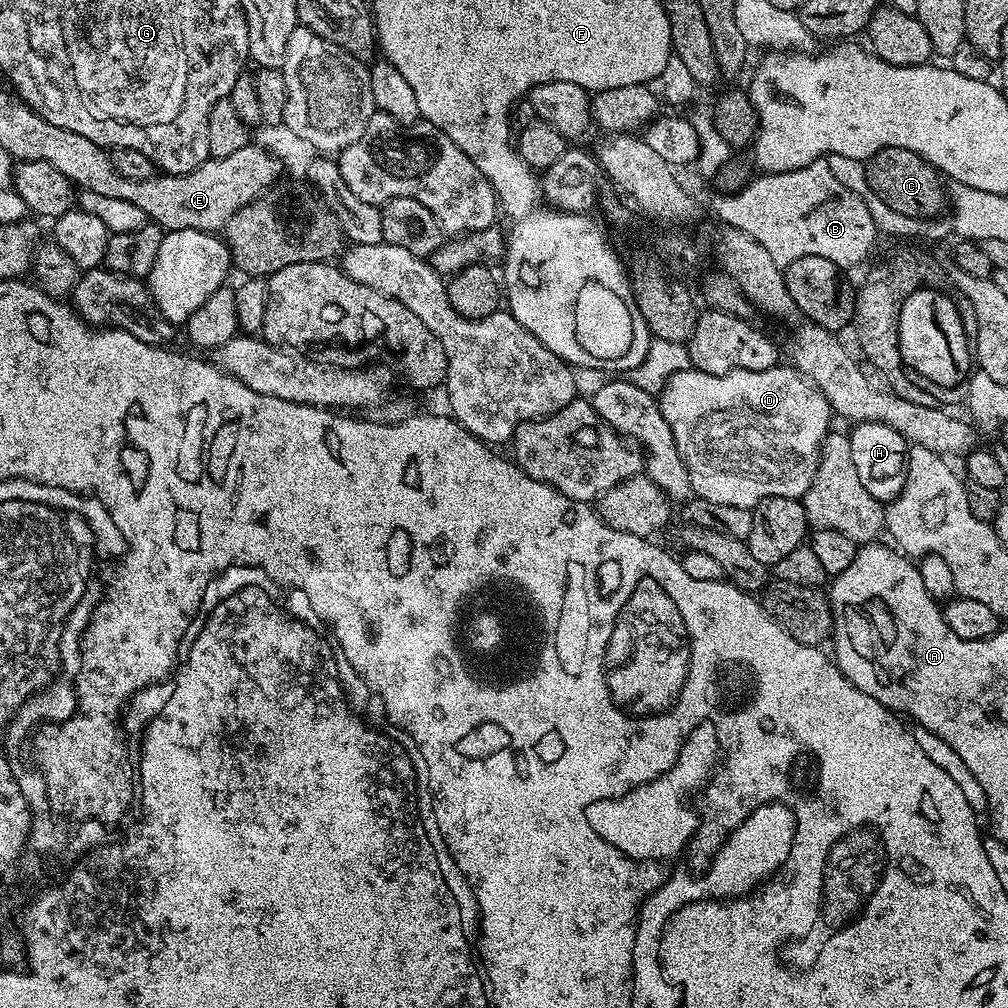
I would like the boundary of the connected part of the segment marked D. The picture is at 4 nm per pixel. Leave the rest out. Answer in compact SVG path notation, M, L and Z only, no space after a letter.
M777 366L761 372L747 372L739 368L721 376L695 370L679 372L664 383L664 387L658 393L658 403L662 418L666 420L666 426L670 426L670 434L674 434L678 454L682 454L682 462L686 462L686 470L690 474L693 493L701 500L718 502L722 506L742 506L751 509L766 498L774 498L775 496L781 496L782 498L803 497L804 491L812 484L812 479L816 473L816 465L820 463L820 447L824 437L830 431L828 423L834 420L834 413L828 405L828 400L801 372L796 371L791 366L785 366L785 368Z

